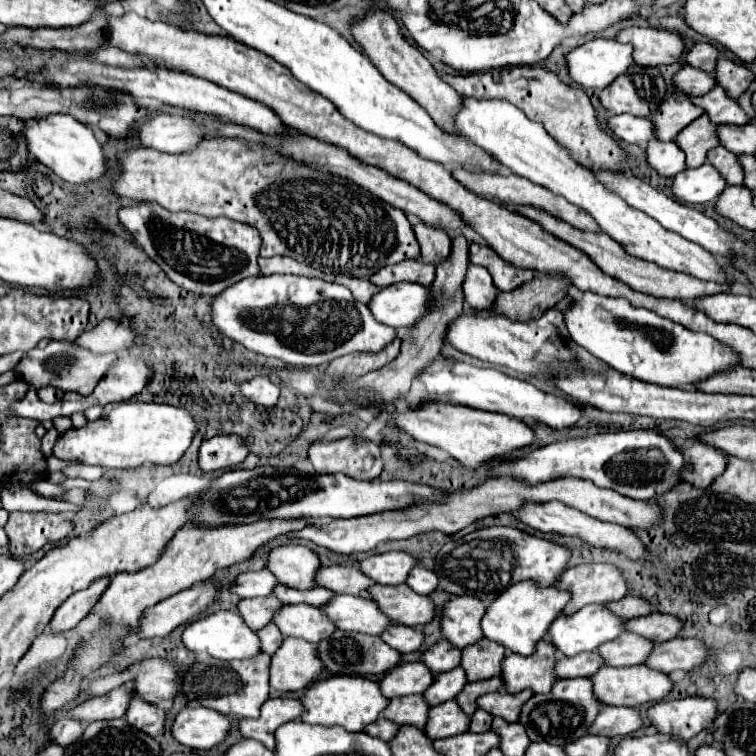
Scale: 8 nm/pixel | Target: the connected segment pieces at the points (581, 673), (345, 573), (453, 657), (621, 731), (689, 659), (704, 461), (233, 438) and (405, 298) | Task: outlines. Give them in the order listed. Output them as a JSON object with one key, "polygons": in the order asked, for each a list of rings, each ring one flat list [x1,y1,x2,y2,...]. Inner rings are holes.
{"polygons":[[[598,651,576,655,576,657,560,657,556,663,556,675,560,679,572,679,572,677,590,677,600,667,604,667,604,659]],[[342,565,322,567,316,581,318,581,316,585,326,587,330,591,358,595,358,597,366,597,366,599,370,595,368,589,374,585,374,581,368,575,364,575,356,565,350,565,350,567,342,567]],[[446,639,436,643,432,649,428,649,422,655,422,663,426,663,428,669,434,673,444,673,444,671,456,669,460,665,460,659,462,659,462,649,454,647]],[[602,705,600,715,596,717,596,723,588,727,588,733,606,735,606,737,624,737,642,727,644,727,644,721,636,709]],[[676,637,668,643,656,645,656,651,648,657,648,667,662,673,672,673,676,669,692,671,700,667,710,657,708,647,700,639]],[[694,443,694,447,682,449,682,457,684,457,684,469,680,473,680,479,694,487,710,487,710,483,726,467,724,453,704,443]],[[218,435,202,441,200,445,200,469,210,473,216,469,238,465,246,459,248,447,238,435]],[[394,283,380,289,368,303,374,319,394,329,410,327,424,311,430,291,420,283]]]}

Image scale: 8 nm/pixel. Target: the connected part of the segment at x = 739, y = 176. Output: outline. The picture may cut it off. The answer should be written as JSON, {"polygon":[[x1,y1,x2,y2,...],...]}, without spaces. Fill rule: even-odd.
{"polygon":[[714,147,708,151,708,163,712,163,724,179,728,179,728,185,742,185,744,183,744,169,738,161,738,155,724,147]]}

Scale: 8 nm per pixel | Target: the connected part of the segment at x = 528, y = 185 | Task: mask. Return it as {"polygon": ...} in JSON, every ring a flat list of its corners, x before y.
{"polygon":[[454,167,452,169,452,175,464,185,464,187,470,187,470,191,478,193,478,195,484,195,488,199,496,199,500,203,508,203,508,205,536,205,548,213,552,213,554,217,574,225,576,229,582,229,582,231,592,231,592,233,600,233,600,227,598,223,592,219,592,215,588,215,584,209,572,205,570,201,566,201,562,195,554,195,550,189,546,187,540,187,524,177,518,177,518,175,510,175,510,177,502,177,502,175,492,175,492,173,474,173,474,171,468,171,468,169,462,169,462,167]]}

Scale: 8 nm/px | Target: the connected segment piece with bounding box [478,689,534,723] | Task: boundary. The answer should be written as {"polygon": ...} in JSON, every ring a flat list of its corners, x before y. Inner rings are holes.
{"polygon":[[530,689,522,691,522,693,508,693,508,691,496,691,496,693,488,693,488,695,482,695,478,699,478,707,480,709,488,709,492,715,496,717,502,717,506,721,518,721,520,717,520,711,522,711,522,705,532,697,534,693]]}

